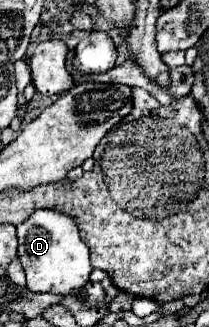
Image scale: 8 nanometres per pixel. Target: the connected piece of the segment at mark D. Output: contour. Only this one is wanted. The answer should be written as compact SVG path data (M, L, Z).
M35 209L23 223L17 225L19 259L27 275L29 291L51 291L67 295L81 289L91 275L89 249L79 235L77 221L65 213L53 209Z

